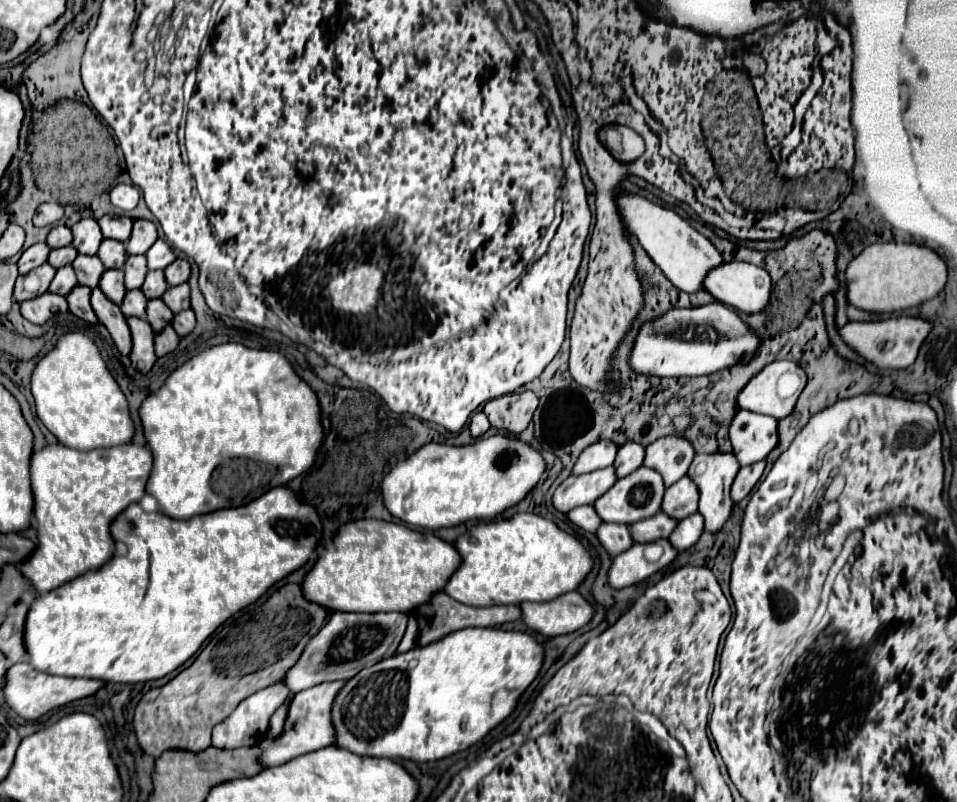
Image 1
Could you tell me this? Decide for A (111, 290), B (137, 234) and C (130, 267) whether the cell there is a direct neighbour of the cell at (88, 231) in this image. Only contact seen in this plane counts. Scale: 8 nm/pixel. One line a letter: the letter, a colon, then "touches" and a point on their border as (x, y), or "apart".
A: apart
B: apart
C: apart

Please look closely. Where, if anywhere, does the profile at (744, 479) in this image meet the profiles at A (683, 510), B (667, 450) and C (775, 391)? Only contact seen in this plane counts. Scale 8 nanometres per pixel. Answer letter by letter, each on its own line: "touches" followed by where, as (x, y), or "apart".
A: apart
B: apart
C: apart

